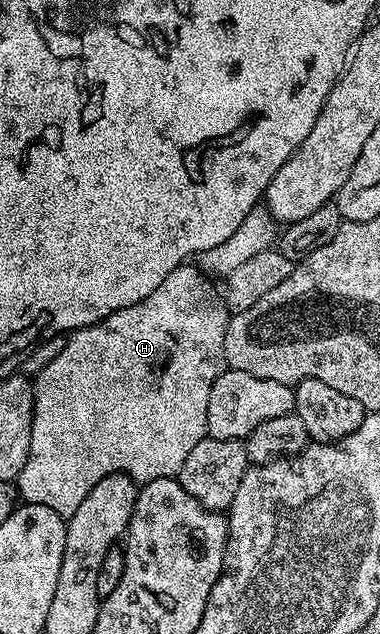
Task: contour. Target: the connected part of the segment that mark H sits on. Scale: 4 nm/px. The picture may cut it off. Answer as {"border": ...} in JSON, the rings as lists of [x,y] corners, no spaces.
{"border":[[[183,265],[172,269],[172,273],[168,273],[168,277],[164,277],[163,283],[156,289],[152,289],[152,293],[148,293],[148,297],[144,297],[144,301],[136,301],[136,305],[128,305],[128,309],[120,309],[116,313],[109,315],[107,319],[101,319],[99,323],[94,323],[90,327],[82,327],[79,331],[73,332],[67,338],[64,349],[60,349],[60,353],[56,353],[56,357],[52,357],[52,361],[48,365],[44,365],[42,372],[33,380],[34,389],[34,416],[32,417],[32,437],[28,445],[28,461],[24,461],[24,469],[20,469],[16,480],[18,494],[27,503],[35,503],[36,505],[48,505],[48,509],[52,509],[57,515],[69,517],[72,513],[76,513],[76,509],[80,509],[80,501],[84,501],[84,497],[91,491],[97,483],[104,477],[109,475],[127,475],[133,479],[135,483],[141,485],[148,481],[156,481],[157,479],[173,479],[177,476],[179,469],[184,465],[184,461],[188,461],[188,453],[192,453],[192,449],[196,449],[196,445],[200,445],[200,441],[207,438],[206,422],[208,421],[208,393],[212,393],[212,385],[222,374],[224,370],[224,333],[226,332],[226,324],[228,322],[228,311],[220,302],[220,295],[210,288],[211,280],[194,265]]]}

